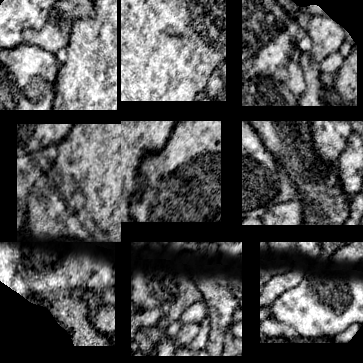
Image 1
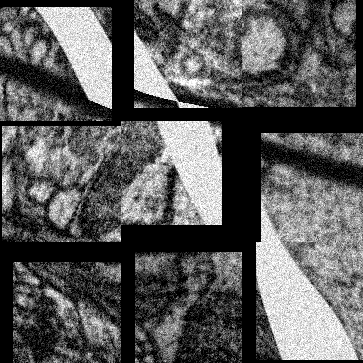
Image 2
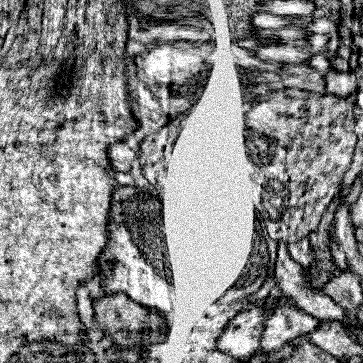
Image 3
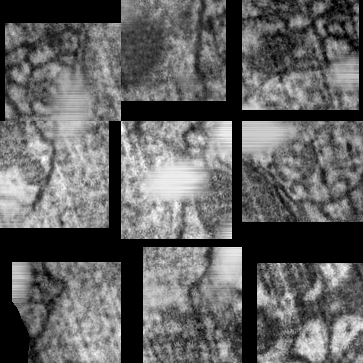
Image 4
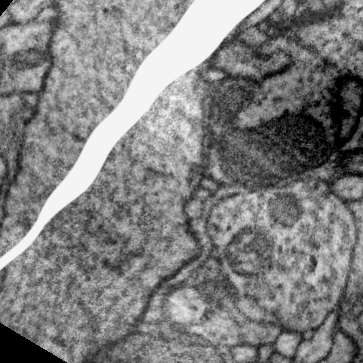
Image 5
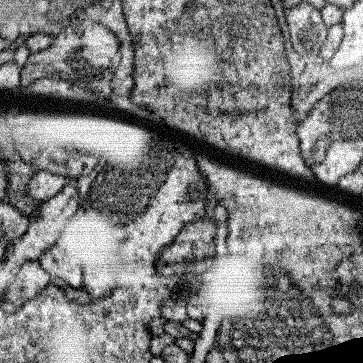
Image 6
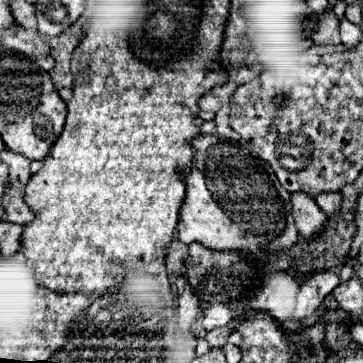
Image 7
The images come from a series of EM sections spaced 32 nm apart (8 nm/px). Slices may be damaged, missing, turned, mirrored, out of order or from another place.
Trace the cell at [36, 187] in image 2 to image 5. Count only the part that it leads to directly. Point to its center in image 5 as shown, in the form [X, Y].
[351, 186]

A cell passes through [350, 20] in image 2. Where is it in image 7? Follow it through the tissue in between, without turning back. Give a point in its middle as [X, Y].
[58, 6]

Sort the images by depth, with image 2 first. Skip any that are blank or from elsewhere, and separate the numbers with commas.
2, 1, 7, 4, 3, 6, 5

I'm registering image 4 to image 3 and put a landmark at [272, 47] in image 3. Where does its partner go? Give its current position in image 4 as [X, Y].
[298, 17]

